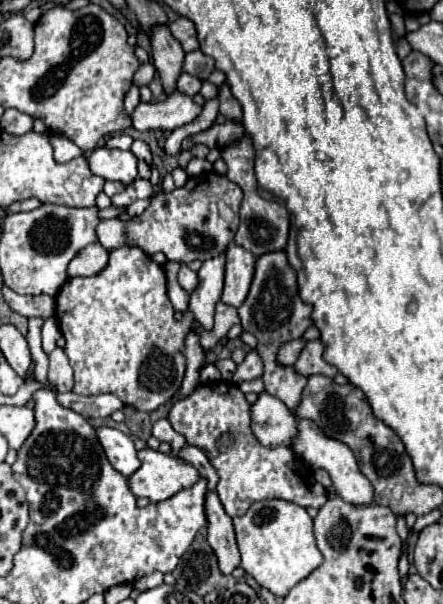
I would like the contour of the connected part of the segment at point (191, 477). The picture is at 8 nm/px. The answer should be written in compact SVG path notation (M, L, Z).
M143 448L139 450L139 458L141 466L127 482L135 496L145 496L151 502L167 500L199 480L199 472L191 464L181 462L171 454Z

